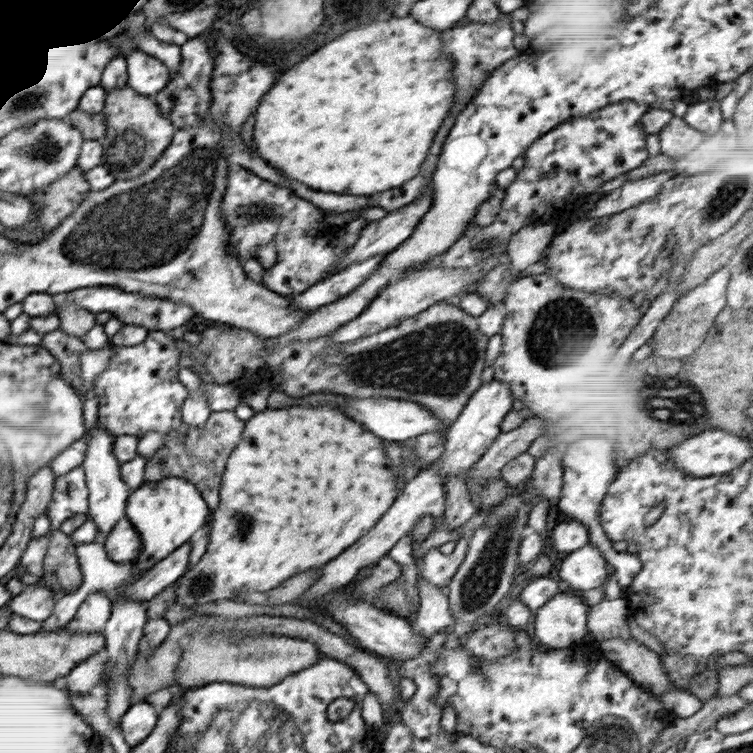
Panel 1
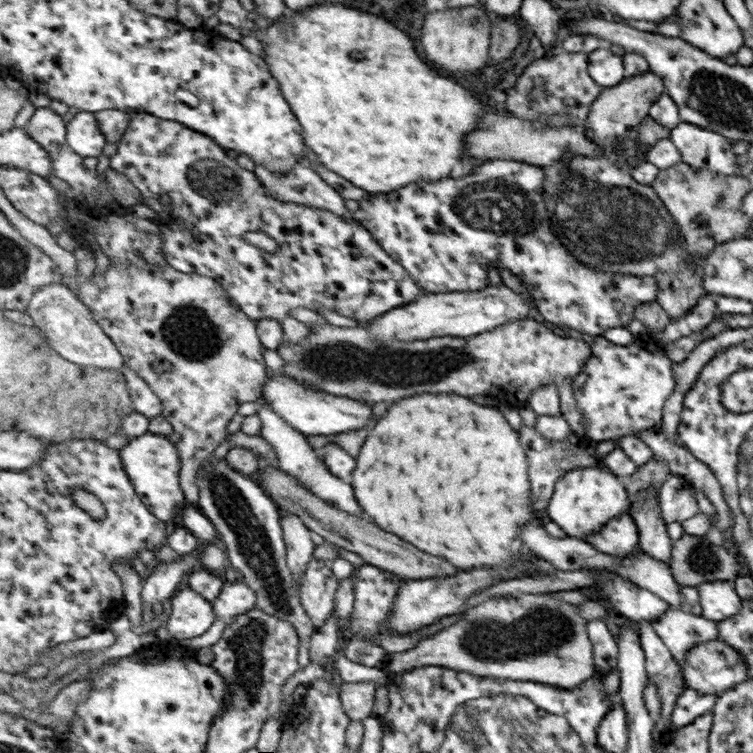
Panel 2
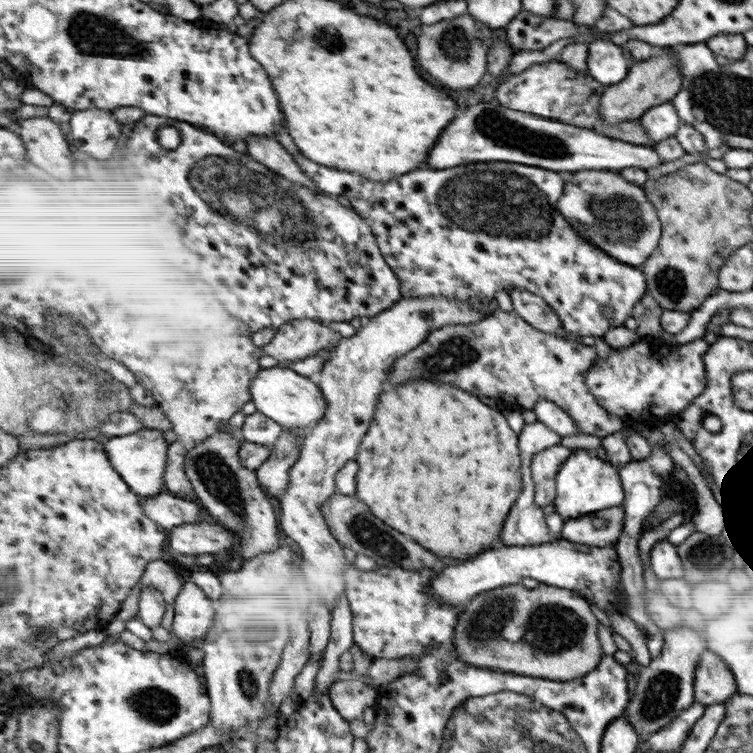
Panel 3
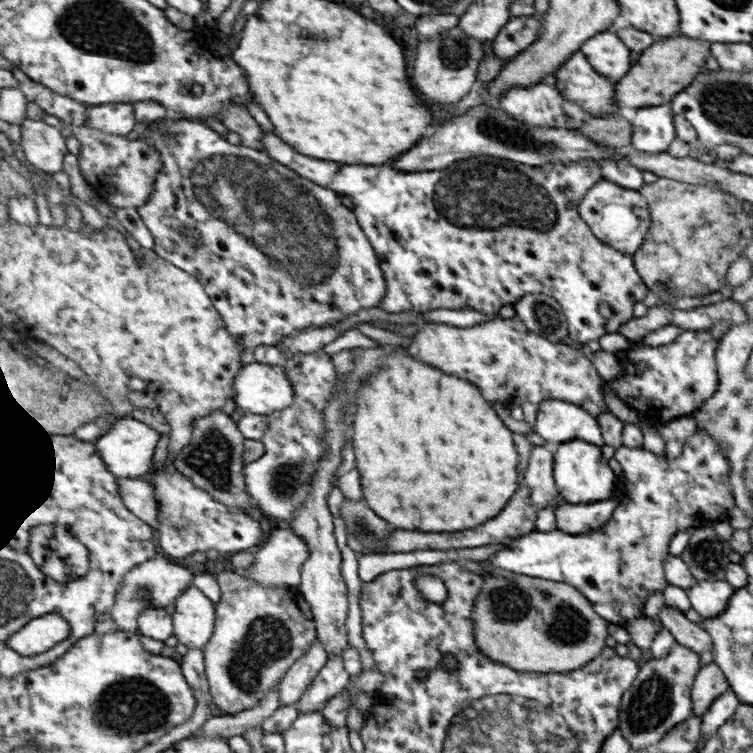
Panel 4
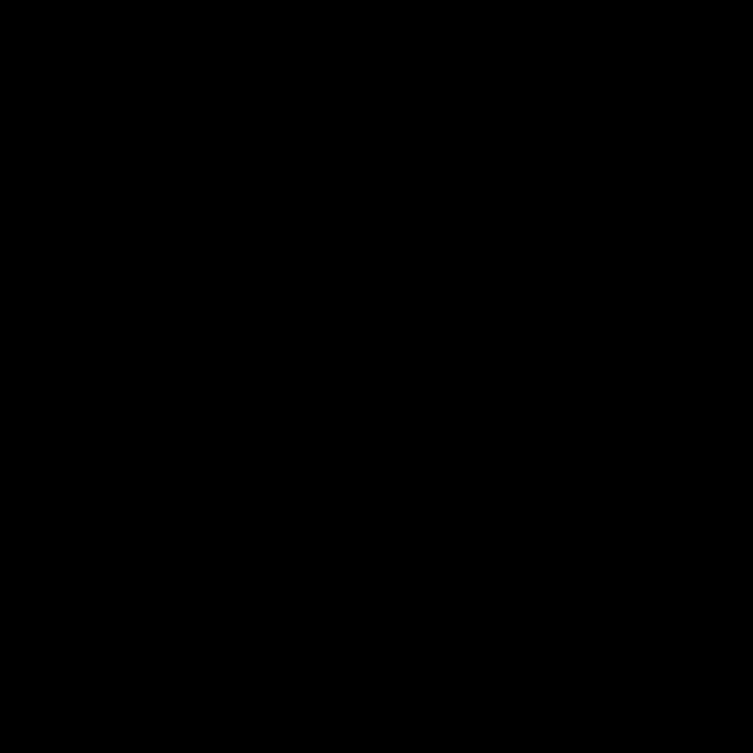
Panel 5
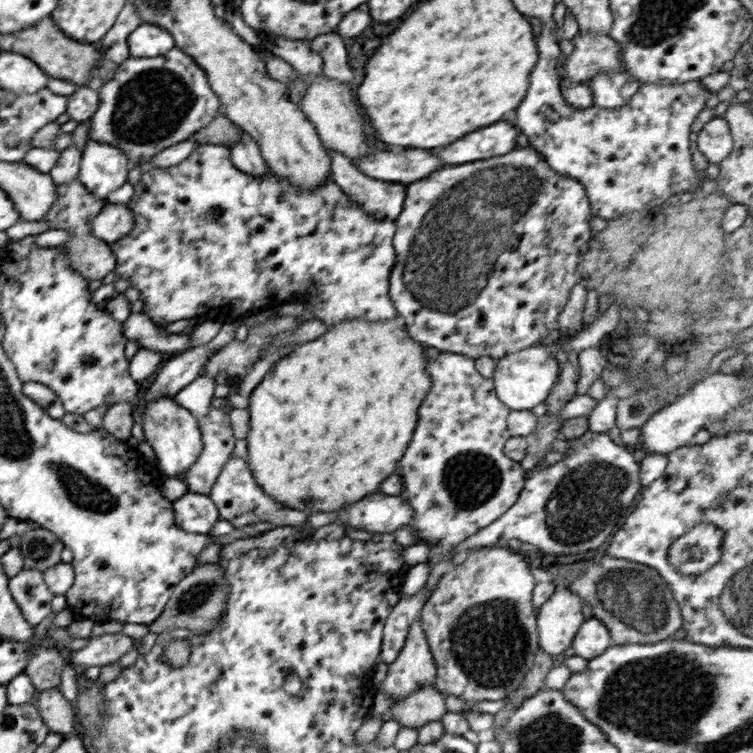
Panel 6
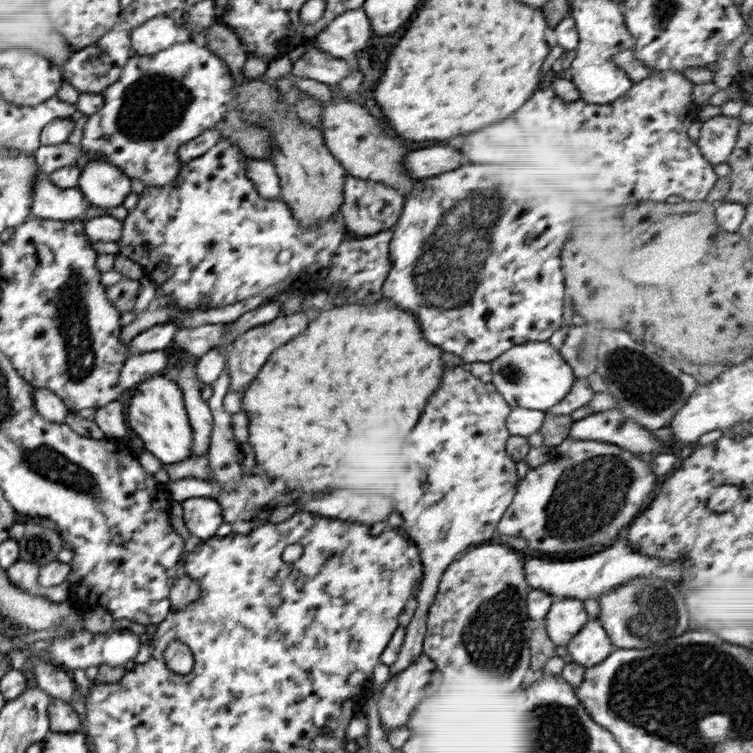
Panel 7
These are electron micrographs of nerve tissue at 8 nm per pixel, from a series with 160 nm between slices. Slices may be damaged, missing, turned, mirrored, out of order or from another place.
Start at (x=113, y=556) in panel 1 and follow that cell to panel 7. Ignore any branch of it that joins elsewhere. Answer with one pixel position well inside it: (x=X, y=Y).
(x=201, y=517)

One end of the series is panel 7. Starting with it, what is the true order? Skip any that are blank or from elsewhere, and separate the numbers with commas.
7, 6, 4, 3, 2, 1

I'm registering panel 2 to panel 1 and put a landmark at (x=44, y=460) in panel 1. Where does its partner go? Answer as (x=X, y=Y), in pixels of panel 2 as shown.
(x=708, y=460)

